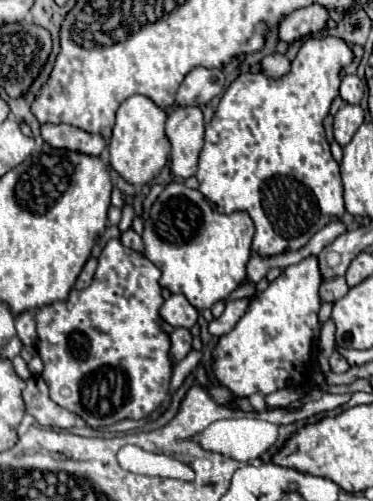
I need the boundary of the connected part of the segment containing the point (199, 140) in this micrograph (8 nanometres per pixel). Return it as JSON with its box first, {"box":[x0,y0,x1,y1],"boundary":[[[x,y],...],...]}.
{"box":[165,106,203,178],"boundary":[[[197,106],[175,108],[165,126],[171,142],[171,174],[191,178],[197,170],[197,156],[203,144],[203,114]]]}

